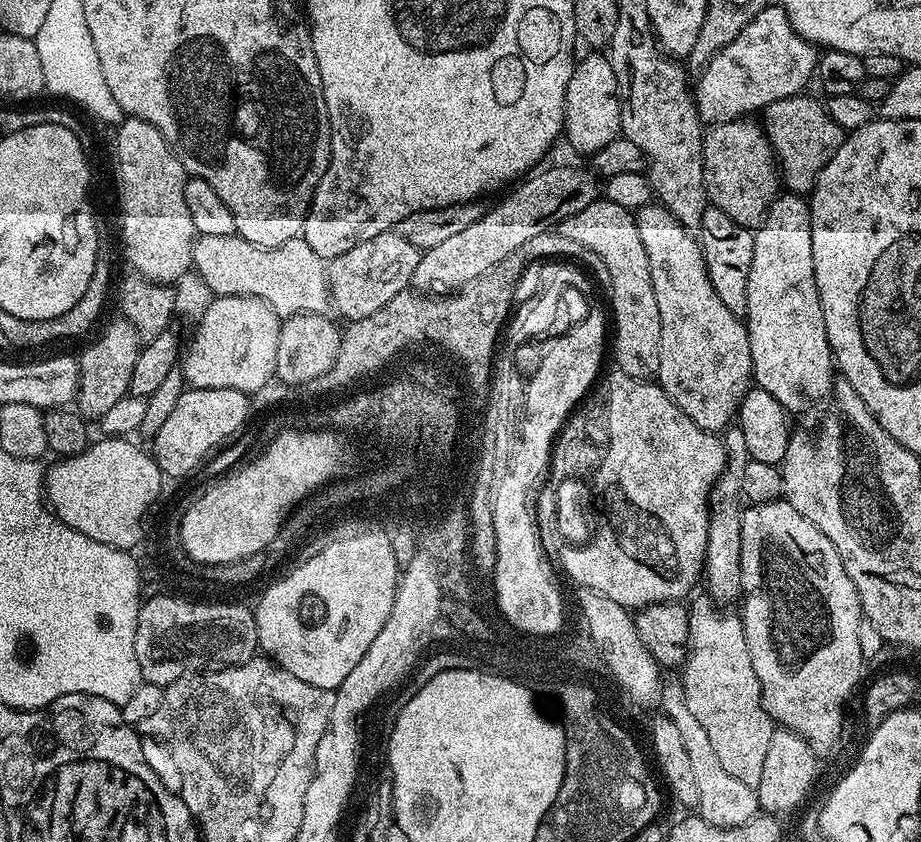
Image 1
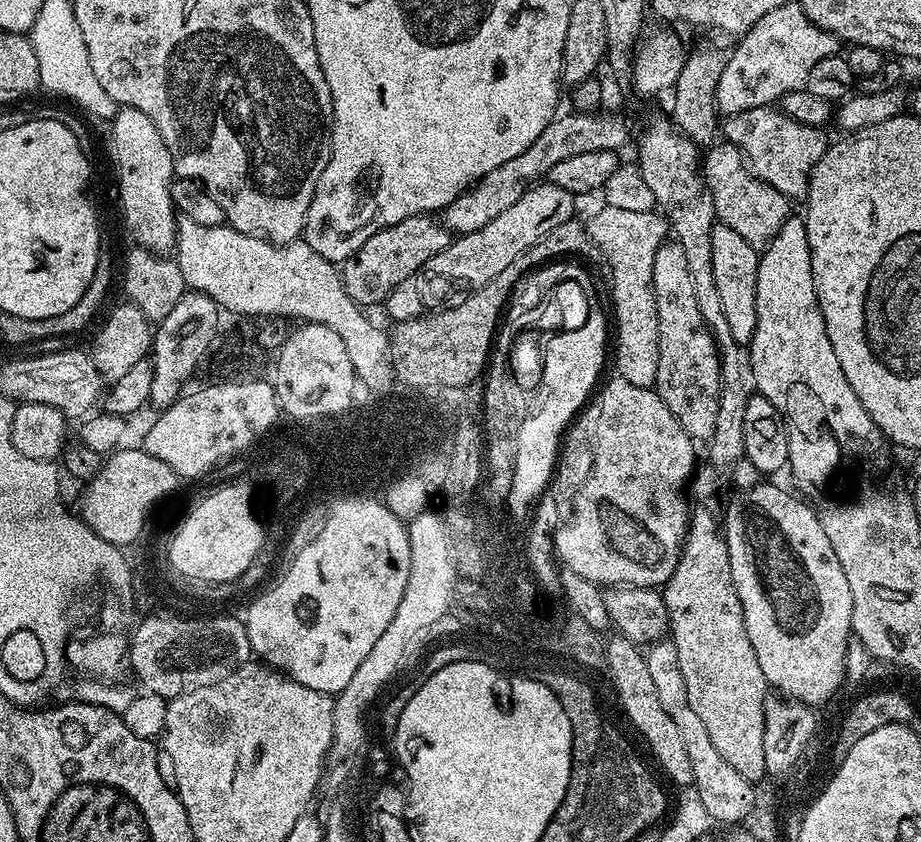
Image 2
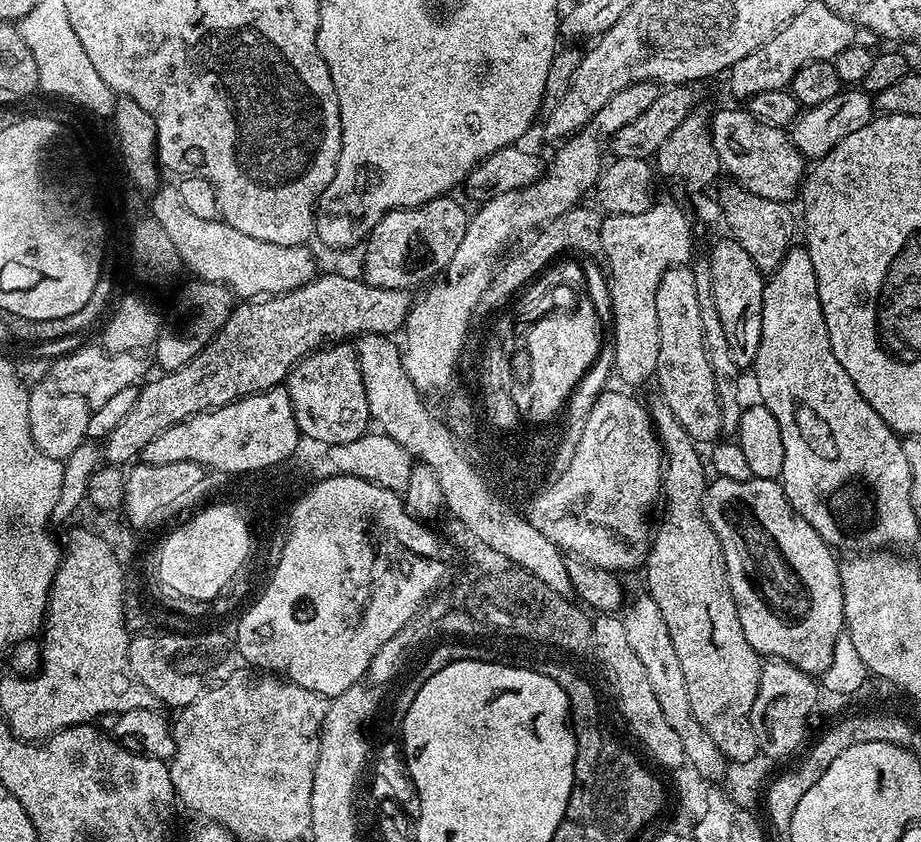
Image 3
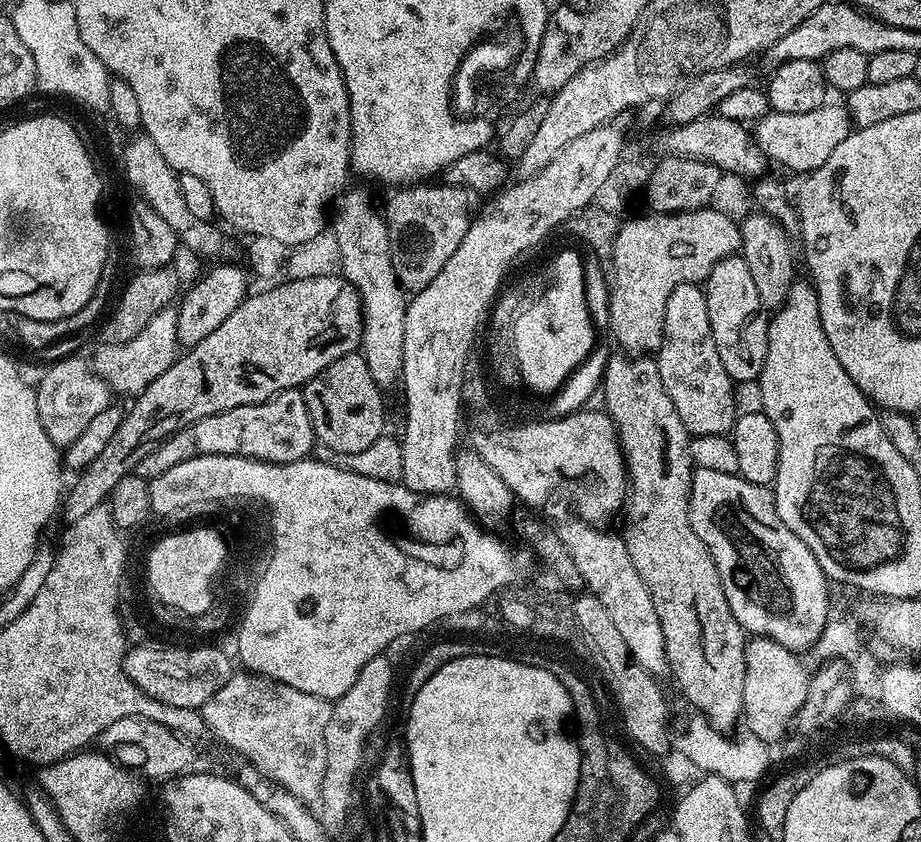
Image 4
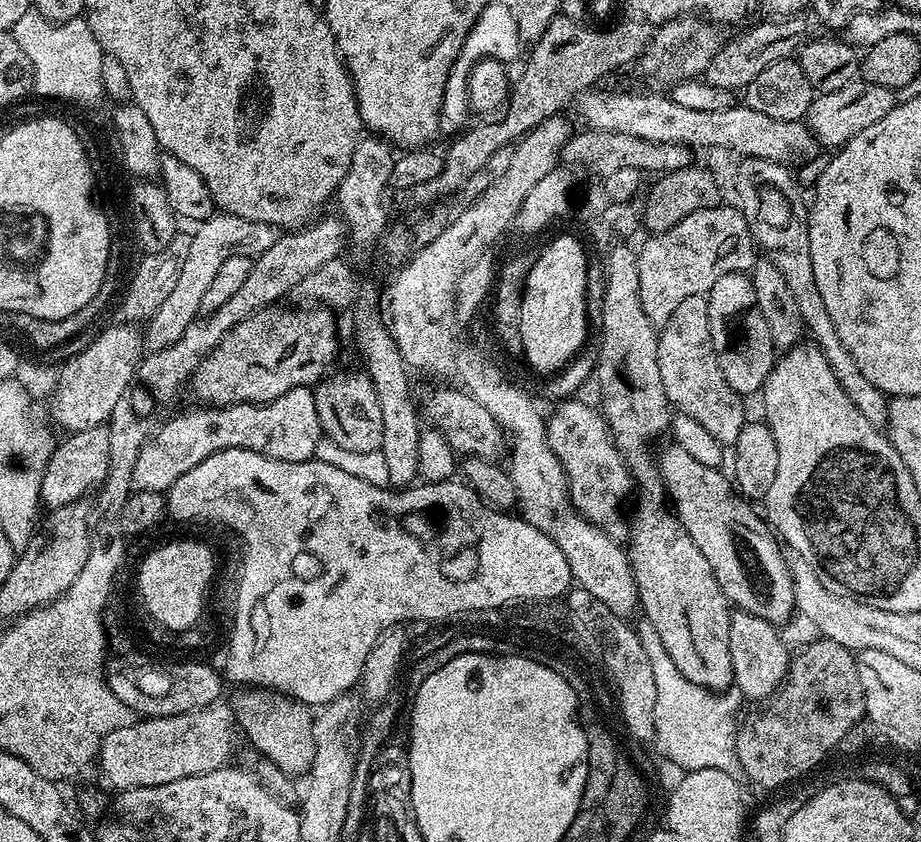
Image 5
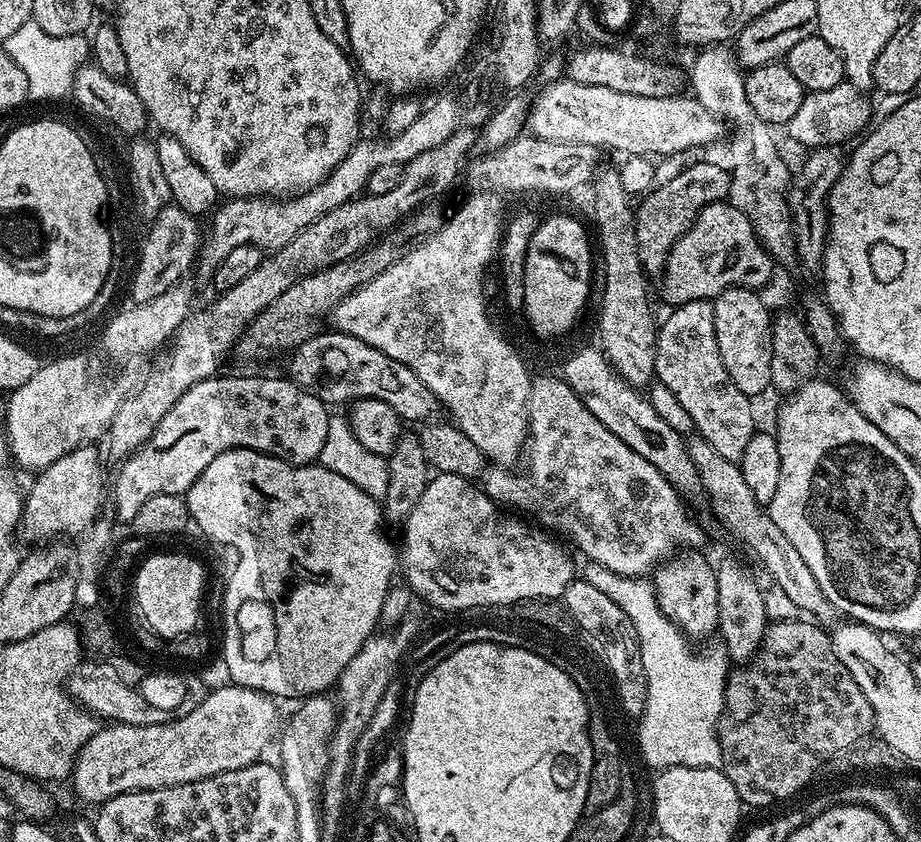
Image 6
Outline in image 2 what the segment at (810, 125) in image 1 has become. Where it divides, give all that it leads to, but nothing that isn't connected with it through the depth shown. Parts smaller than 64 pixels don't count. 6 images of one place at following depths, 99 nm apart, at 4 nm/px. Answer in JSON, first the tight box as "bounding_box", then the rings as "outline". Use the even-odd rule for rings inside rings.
{"bounding_box":[722,106,830,202],"outline":[[[776,106],[742,110],[742,114],[729,116],[722,124],[723,139],[743,152],[756,177],[774,186],[789,202],[807,201],[810,174],[830,143],[824,134],[821,129],[796,122]]]}

